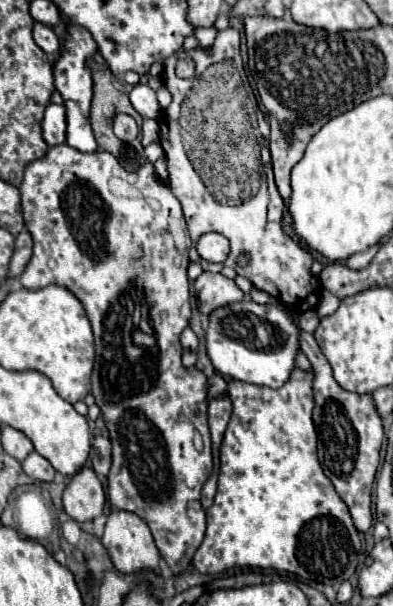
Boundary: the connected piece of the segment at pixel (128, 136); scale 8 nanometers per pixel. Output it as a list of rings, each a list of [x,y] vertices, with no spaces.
[[[117,115],[113,121],[113,129],[115,129],[115,135],[125,143],[131,143],[139,135],[139,127],[135,119],[129,115]]]

